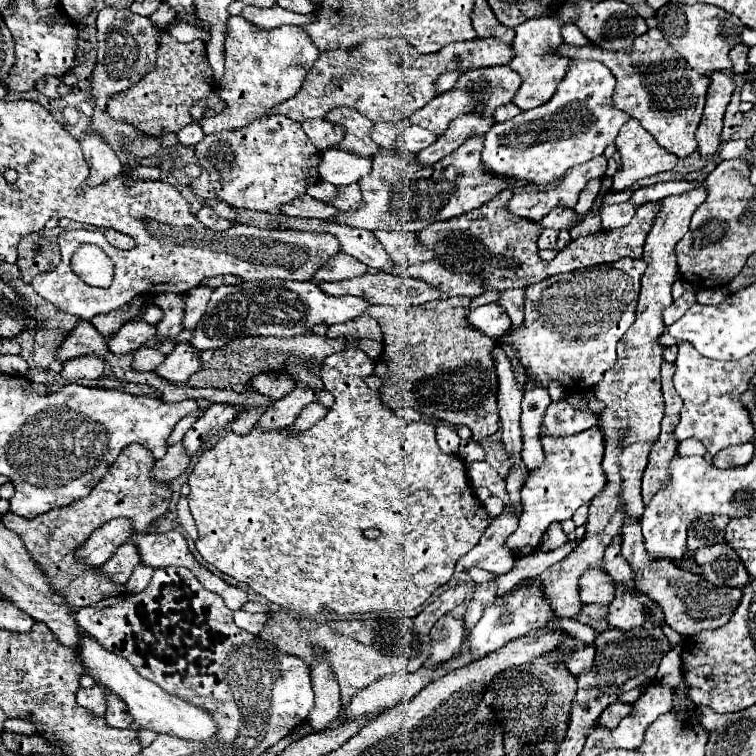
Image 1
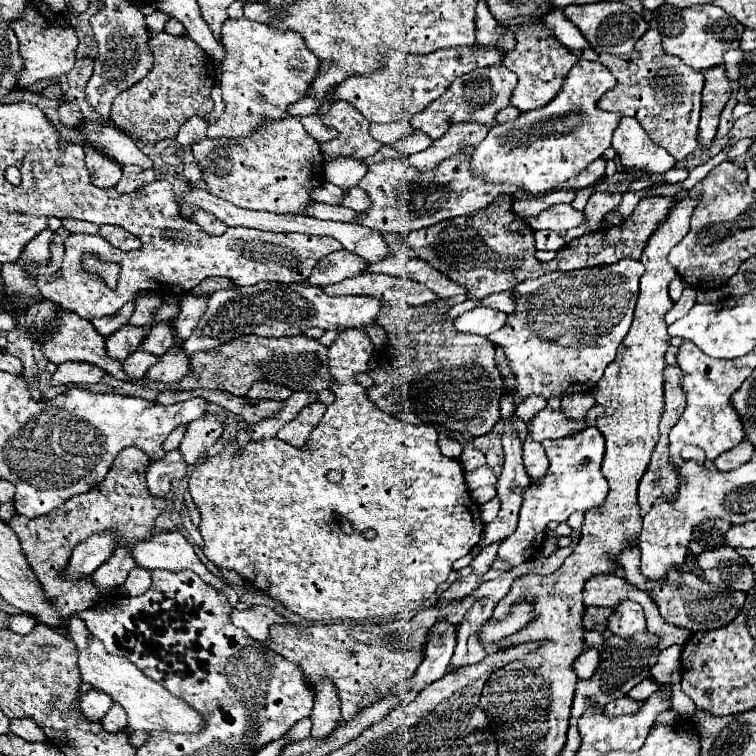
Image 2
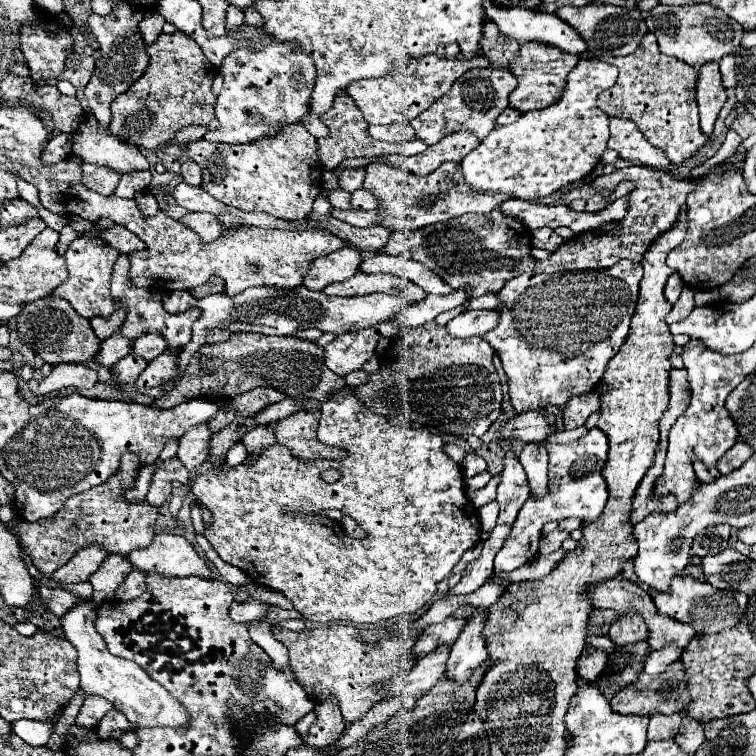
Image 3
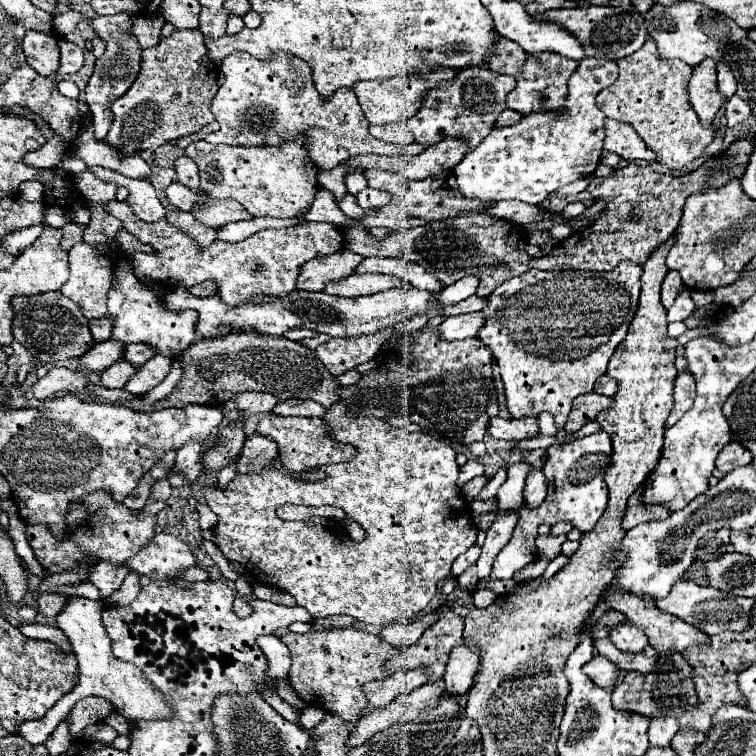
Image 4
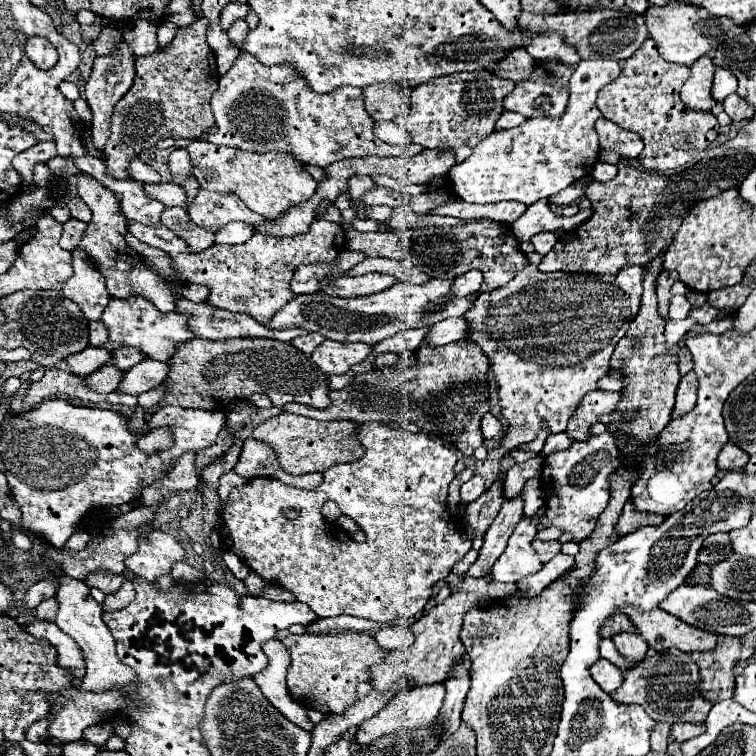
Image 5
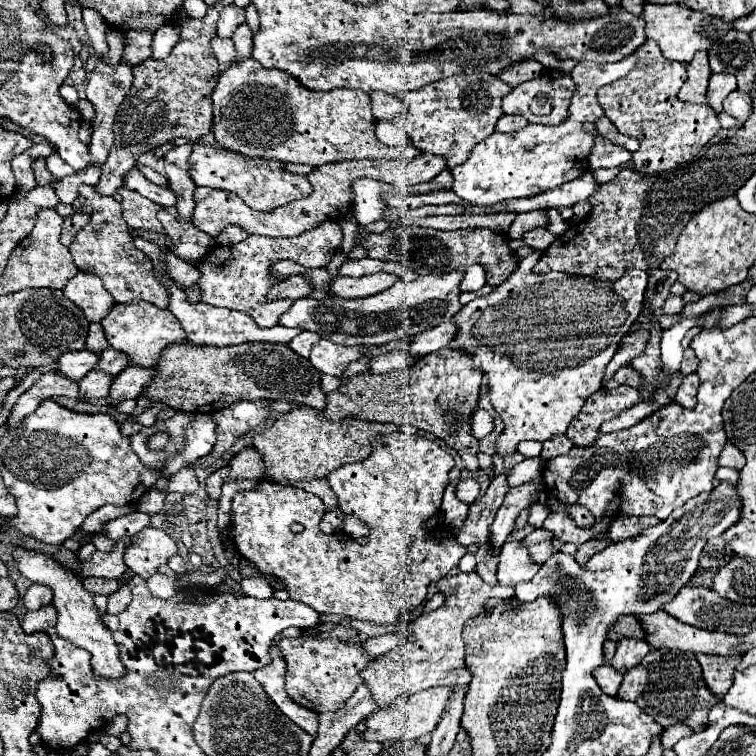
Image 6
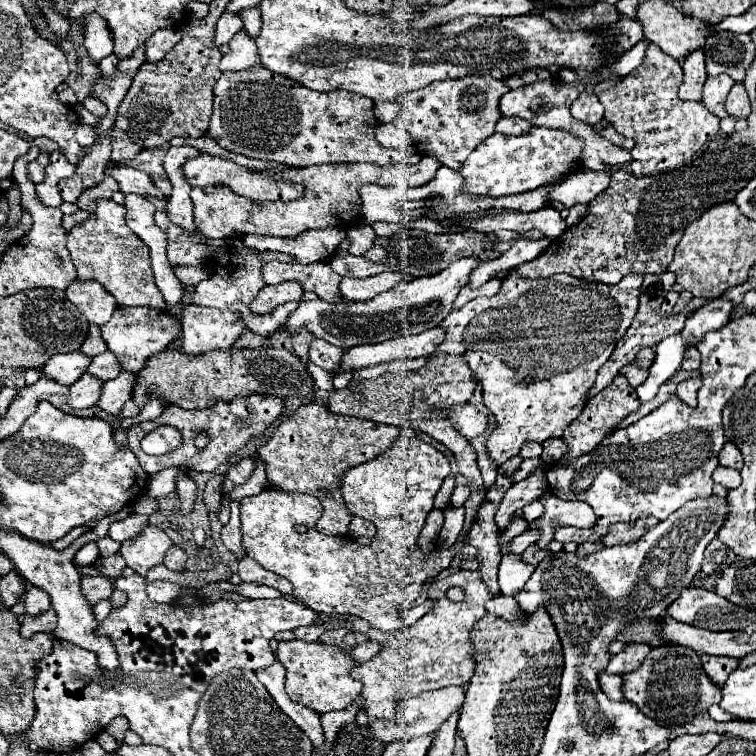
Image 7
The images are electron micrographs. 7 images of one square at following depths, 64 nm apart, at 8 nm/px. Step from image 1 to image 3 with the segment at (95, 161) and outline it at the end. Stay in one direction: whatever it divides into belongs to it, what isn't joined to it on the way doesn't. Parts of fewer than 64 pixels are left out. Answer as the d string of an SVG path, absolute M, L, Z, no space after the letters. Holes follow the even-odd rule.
M84 162L84 184L104 196L110 196L114 192L114 188L120 182L120 174L116 170L110 170L106 166L96 166L96 164L88 164Z

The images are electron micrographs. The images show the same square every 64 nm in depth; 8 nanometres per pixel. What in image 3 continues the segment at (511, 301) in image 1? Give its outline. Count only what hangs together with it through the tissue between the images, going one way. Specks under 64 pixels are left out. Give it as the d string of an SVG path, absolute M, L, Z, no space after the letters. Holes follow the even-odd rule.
M490 294L490 296L482 296L482 298L474 298L474 300L470 300L470 310L478 310L478 308L490 308L490 310L496 310L496 306L498 304L502 304L500 300L498 300L498 296L496 294Z

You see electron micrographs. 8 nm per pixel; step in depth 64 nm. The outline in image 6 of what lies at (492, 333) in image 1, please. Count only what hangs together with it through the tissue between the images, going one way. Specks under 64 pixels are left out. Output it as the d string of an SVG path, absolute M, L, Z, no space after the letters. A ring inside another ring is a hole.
M446 320L446 324L440 324L436 328L430 328L422 334L414 336L414 342L410 344L408 352L414 358L422 358L422 356L446 346L450 340L454 340L454 336L456 336L456 326L450 320Z

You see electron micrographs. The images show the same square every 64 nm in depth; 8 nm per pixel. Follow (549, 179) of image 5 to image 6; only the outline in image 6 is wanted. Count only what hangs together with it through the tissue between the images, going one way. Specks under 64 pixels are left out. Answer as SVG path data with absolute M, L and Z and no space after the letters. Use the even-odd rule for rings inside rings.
M636 54L614 64L576 64L570 74L576 84L576 92L570 100L566 122L558 126L528 124L526 128L510 134L494 132L472 150L464 164L450 170L454 176L452 190L470 204L496 204L502 200L536 196L582 176L588 170L588 156L594 144L594 136L584 130L584 124L596 122L604 116L596 102L596 92L598 88L626 76L634 64Z

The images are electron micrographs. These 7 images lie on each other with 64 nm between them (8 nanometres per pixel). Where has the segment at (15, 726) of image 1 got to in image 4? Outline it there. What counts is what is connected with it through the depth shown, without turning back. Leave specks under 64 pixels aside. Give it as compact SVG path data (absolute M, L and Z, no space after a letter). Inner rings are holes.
M70 596L66 608L56 616L58 628L68 636L68 640L72 644L72 650L74 650L74 654L78 658L80 680L78 680L78 686L70 694L62 696L56 702L56 706L44 718L20 724L18 734L24 740L28 740L30 744L44 744L50 738L50 734L56 730L56 726L62 722L66 712L70 712L74 708L74 704L80 698L86 698L86 696L100 696L100 698L110 700L114 704L114 708L124 718L128 718L130 722L138 722L138 720L168 720L168 718L174 716L174 712L168 706L164 694L154 688L154 684L142 674L142 670L136 668L134 664L118 660L112 654L108 634L104 630L102 620L100 620L102 606L104 604L98 602L98 600L86 600L86 598Z

